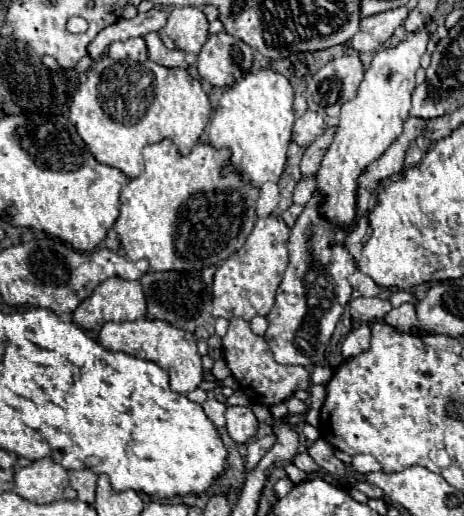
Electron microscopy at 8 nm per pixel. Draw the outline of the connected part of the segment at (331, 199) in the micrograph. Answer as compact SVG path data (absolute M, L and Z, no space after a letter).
M424 25L422 29L408 33L408 37L396 47L380 49L364 73L358 95L342 105L334 141L322 159L320 171L316 173L318 191L324 197L320 211L328 219L338 221L340 225L350 225L354 221L358 175L400 137L402 125L410 113L410 95L416 87L414 73L420 67L420 57L426 53L428 39L430 31Z

